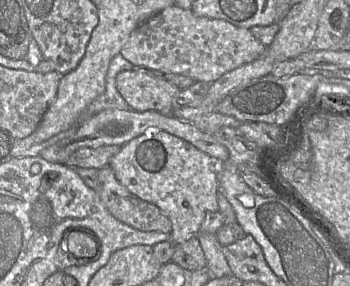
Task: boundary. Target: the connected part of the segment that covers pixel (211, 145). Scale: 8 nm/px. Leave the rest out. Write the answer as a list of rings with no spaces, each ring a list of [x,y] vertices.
[[[105,109],[90,117],[85,117],[77,124],[74,141],[65,146],[47,147],[41,151],[40,157],[51,163],[66,164],[69,156],[80,148],[98,148],[110,145],[122,146],[146,131],[152,130],[164,130],[191,143],[200,151],[213,158],[217,164],[224,163],[229,157],[226,146],[216,140],[212,134],[207,134],[196,128],[192,122],[180,120],[172,114],[162,114],[154,110],[138,112],[132,109]]]

